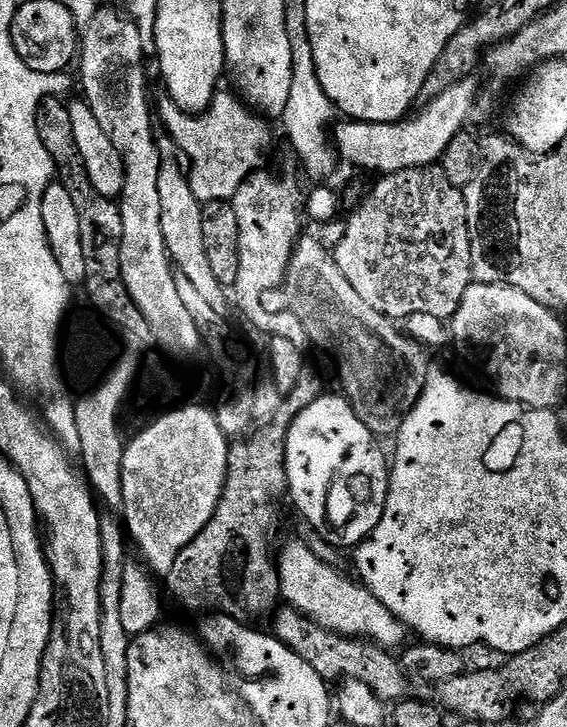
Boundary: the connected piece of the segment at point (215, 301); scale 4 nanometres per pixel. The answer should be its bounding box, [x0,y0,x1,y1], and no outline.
[156,138,228,313]

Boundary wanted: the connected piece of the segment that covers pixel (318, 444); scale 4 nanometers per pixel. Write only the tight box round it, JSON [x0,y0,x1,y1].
[286,394,390,550]

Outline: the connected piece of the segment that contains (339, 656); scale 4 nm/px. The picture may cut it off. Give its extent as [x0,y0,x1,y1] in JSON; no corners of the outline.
[271,606,410,702]

